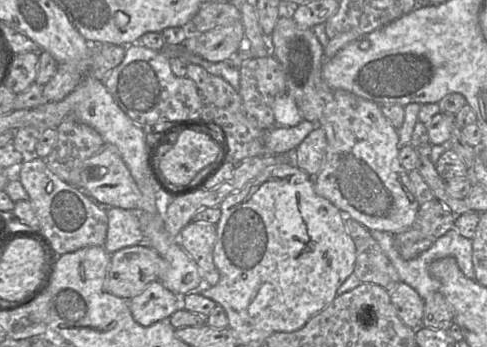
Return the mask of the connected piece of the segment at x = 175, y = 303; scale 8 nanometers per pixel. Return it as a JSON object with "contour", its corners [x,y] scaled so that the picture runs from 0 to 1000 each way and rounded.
{"contour":[[[329,807],[312,813],[263,870],[275,922],[294,942],[345,925],[372,885],[372,856],[345,836]]]}

